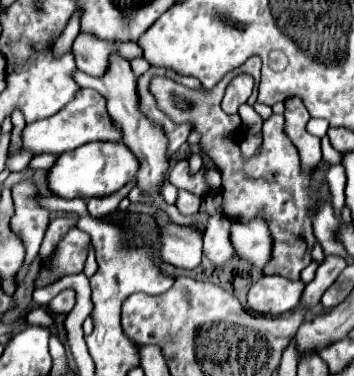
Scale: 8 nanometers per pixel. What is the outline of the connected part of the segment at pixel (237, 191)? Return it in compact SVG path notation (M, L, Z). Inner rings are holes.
M258 56L246 60L240 68L230 71L224 76L212 90L192 90L186 88L170 78L154 76L150 80L150 94L154 96L158 108L172 120L172 122L190 122L192 130L200 134L200 154L206 162L214 164L222 174L222 212L230 222L246 224L254 218L264 218L270 230L272 238L272 254L270 262L262 268L262 274L282 274L290 280L300 278L300 270L306 268L312 262L312 248L316 244L316 238L312 234L312 216L318 210L318 204L322 200L330 200L330 190L326 182L326 170L330 164L318 164L312 174L304 174L300 166L298 148L292 144L284 132L285 118L283 114L270 116L264 122L264 146L260 154L254 154L252 158L244 158L238 146L238 128L242 126L242 120L238 114L226 114L220 108L226 87L234 76L238 74L250 74L255 80L250 100L250 106L255 104L258 96L258 87L261 80L262 61ZM176 92L178 96L190 100L190 110L178 110L172 104L170 94Z

